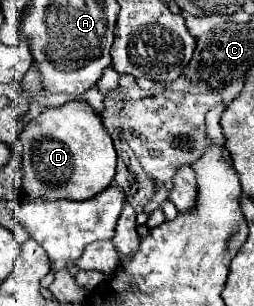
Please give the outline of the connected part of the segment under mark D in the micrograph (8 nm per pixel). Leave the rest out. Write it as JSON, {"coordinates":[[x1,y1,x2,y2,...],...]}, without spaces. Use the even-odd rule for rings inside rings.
{"coordinates":[[72,100,58,108,48,108,32,118,22,134,22,190,36,200,90,200,104,192,116,174,116,150,102,120,82,100]]}

